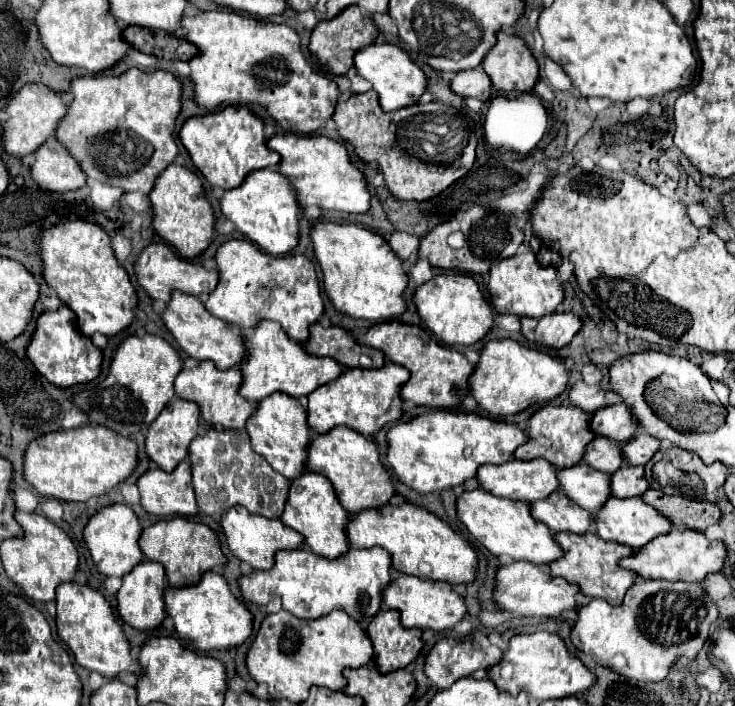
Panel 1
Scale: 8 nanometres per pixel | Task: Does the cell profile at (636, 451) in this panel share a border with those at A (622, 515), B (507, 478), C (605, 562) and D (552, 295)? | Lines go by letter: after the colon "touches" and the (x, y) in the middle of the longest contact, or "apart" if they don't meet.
A: apart
B: apart
C: apart
D: apart

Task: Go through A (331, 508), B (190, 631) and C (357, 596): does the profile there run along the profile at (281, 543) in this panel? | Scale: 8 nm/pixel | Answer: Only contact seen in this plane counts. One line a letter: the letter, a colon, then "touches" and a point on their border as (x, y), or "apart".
A: touches (294, 530)
B: apart
C: touches (275, 555)

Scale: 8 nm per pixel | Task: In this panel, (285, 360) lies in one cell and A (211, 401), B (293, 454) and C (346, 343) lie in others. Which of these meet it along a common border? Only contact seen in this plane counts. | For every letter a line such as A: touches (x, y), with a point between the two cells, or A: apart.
A: touches (241, 385)
B: touches (282, 393)
C: touches (325, 356)

